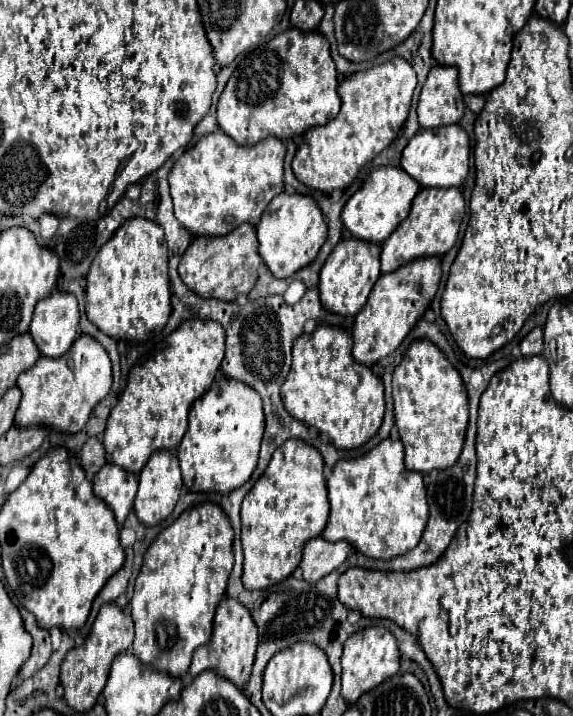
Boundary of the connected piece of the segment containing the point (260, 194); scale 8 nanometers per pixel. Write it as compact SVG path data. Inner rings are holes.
M221 130L203 136L193 148L189 148L175 162L169 174L171 198L177 220L195 236L225 236L243 222L255 226L267 204L283 190L283 158L285 158L285 148L275 136L269 136L267 140L251 148L239 146Z

